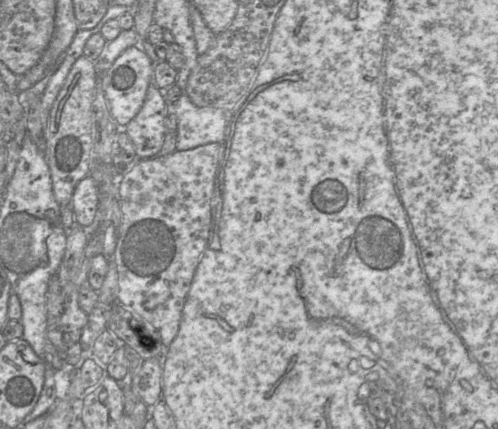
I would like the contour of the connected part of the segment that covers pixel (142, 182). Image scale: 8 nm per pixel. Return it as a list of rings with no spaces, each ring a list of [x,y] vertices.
[[[213,142],[197,146],[195,148],[178,151],[168,155],[157,155],[153,158],[138,159],[128,172],[122,175],[118,187],[118,199],[120,201],[122,222],[120,235],[117,240],[116,249],[110,260],[116,266],[118,274],[118,296],[117,301],[128,309],[133,315],[138,315],[141,319],[150,323],[160,334],[161,341],[165,347],[176,339],[180,330],[183,317],[184,306],[192,285],[195,272],[200,259],[206,249],[211,231],[212,204],[215,191],[215,185],[221,165],[222,144]]]

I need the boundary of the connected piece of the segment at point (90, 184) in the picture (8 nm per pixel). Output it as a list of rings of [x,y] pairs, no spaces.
[[[91,175],[84,177],[75,187],[70,206],[75,223],[90,226],[99,208],[99,194]]]

